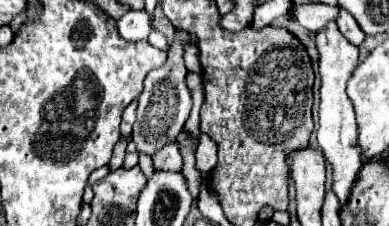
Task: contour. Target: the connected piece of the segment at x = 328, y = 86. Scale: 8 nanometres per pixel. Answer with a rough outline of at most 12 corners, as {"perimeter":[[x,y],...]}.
{"perimeter":[[335,22],[317,32],[317,144],[341,206],[361,168],[345,92],[359,48]]}

